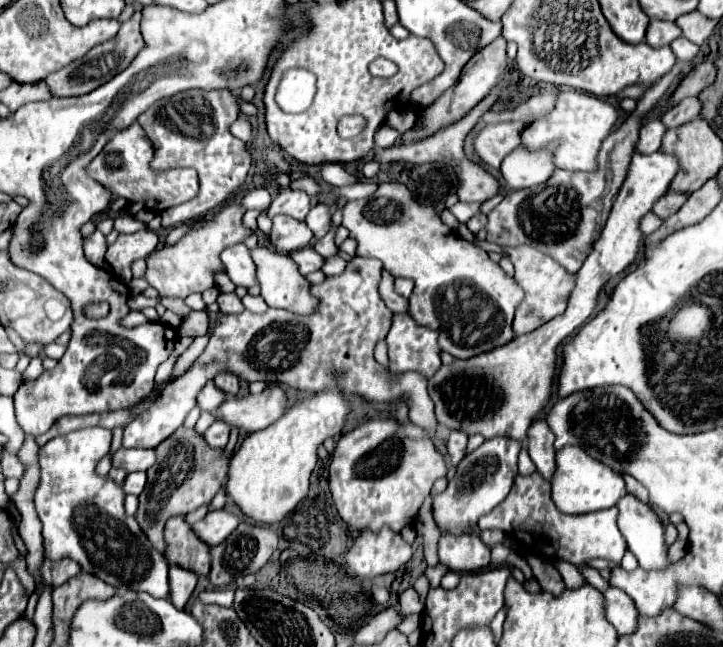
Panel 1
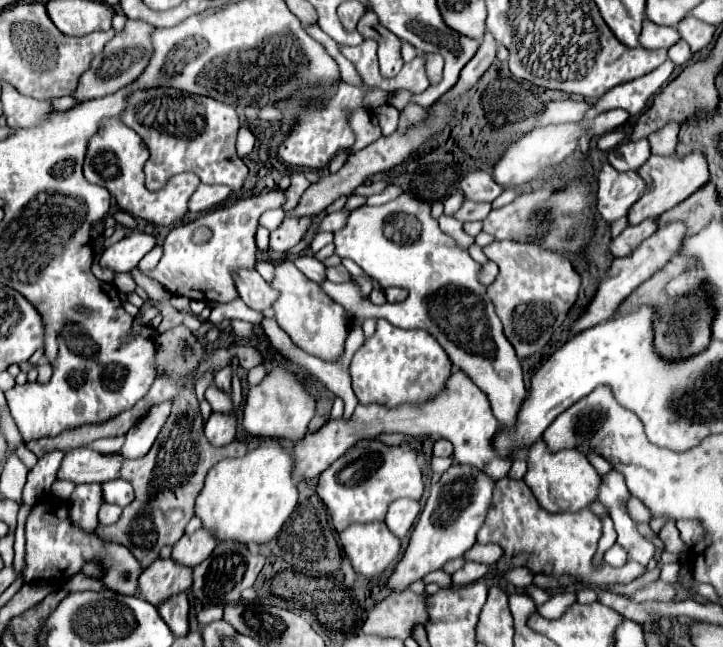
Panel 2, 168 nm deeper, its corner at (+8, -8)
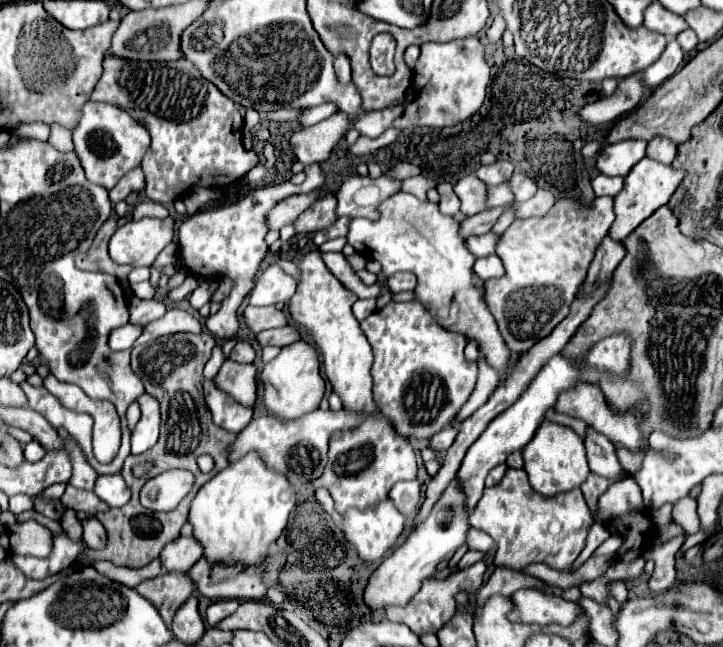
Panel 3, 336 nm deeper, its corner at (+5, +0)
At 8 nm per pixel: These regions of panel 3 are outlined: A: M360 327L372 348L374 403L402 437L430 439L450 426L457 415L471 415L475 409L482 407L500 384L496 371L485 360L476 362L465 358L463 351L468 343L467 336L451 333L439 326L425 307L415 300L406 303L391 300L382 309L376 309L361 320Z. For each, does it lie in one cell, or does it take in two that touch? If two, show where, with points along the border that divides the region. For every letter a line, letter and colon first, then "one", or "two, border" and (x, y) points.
A: two, border (478, 362), (477, 379), (474, 388), (456, 412), (457, 414)

